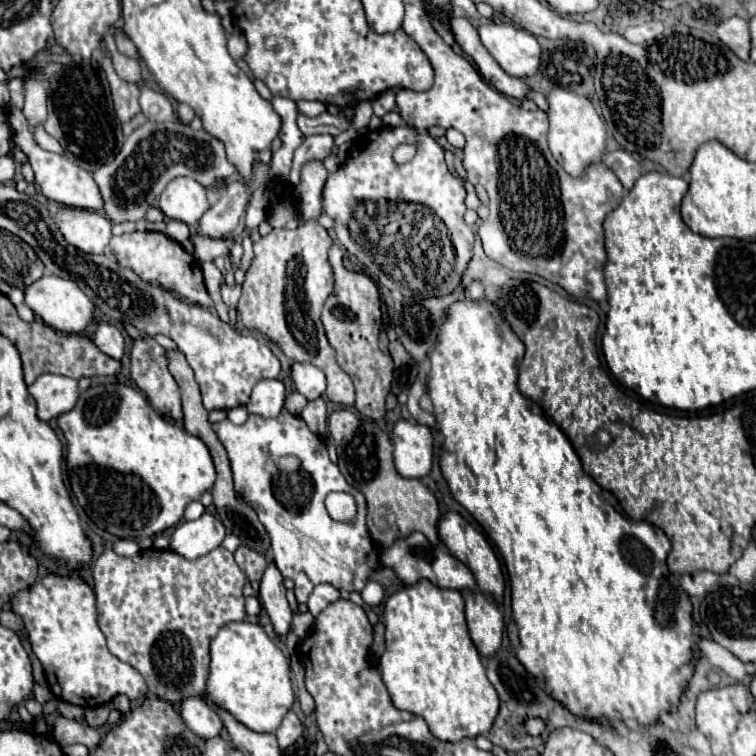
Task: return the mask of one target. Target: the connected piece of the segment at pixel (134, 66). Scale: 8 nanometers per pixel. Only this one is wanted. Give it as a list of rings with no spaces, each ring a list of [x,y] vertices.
[[[114,35],[110,37],[104,37],[104,43],[112,55],[112,63],[114,63],[114,69],[116,73],[124,79],[124,81],[130,81],[130,83],[136,83],[140,79],[140,63],[136,59],[130,59],[126,55],[122,55],[118,49],[116,49],[116,43],[114,43]]]

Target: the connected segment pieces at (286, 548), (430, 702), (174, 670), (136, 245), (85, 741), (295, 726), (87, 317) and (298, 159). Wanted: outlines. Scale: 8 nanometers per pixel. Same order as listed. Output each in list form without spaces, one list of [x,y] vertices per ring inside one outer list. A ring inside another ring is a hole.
[[[282,409],[282,413],[274,419],[264,419],[260,415],[250,415],[244,425],[234,425],[228,419],[214,423],[218,439],[222,441],[232,473],[234,473],[234,489],[236,493],[256,511],[260,523],[264,525],[274,553],[274,563],[278,565],[280,573],[294,581],[294,591],[298,603],[306,603],[312,589],[320,583],[330,583],[336,589],[346,591],[362,591],[368,579],[376,579],[380,585],[388,587],[392,583],[398,583],[396,575],[380,563],[380,551],[372,543],[370,533],[366,529],[366,499],[364,495],[346,483],[340,469],[330,461],[326,445],[320,437],[316,437],[308,425],[302,421],[302,417],[288,413]],[[330,491],[346,491],[356,499],[356,519],[354,521],[334,521],[326,507],[324,499]]]
[[[426,579],[404,587],[386,601],[384,625],[386,651],[380,657],[380,671],[394,707],[420,715],[440,741],[454,743],[488,733],[500,699],[468,635],[460,591],[440,589]]]
[[[216,547],[208,555],[188,561],[170,549],[142,551],[134,557],[120,557],[108,549],[94,561],[92,577],[98,623],[108,641],[110,653],[120,661],[134,665],[134,669],[142,673],[148,689],[156,697],[162,697],[162,701],[170,701],[174,707],[178,707],[186,697],[206,699],[210,641],[224,623],[246,619],[242,595],[246,575],[236,565],[234,555],[224,547]]]
[[[158,231],[124,233],[120,237],[112,237],[110,249],[116,255],[118,263],[126,269],[134,269],[134,273],[138,273],[142,281],[162,285],[164,289],[178,293],[178,297],[182,297],[184,301],[190,301],[192,305],[202,305],[206,309],[212,307],[212,299],[204,287],[200,263],[194,263],[194,255],[188,253],[180,243],[166,237],[164,233],[158,233]]]
[[[64,717],[56,719],[54,737],[62,747],[82,743],[90,751],[94,751],[100,743],[100,733],[94,727],[86,725],[84,721],[74,721],[74,719],[64,719]]]
[[[288,711],[288,715],[282,719],[278,731],[276,731],[276,737],[278,737],[278,747],[280,749],[286,749],[290,745],[294,745],[300,737],[302,737],[304,729],[302,729],[302,723],[300,719],[296,717],[294,711]]]
[[[44,275],[36,283],[32,283],[24,291],[24,295],[26,295],[28,307],[38,317],[42,317],[46,325],[50,325],[50,327],[54,327],[54,329],[58,329],[62,333],[84,333],[84,329],[88,327],[88,323],[94,317],[94,303],[70,279],[62,279],[62,277],[54,277],[54,275]]]
[[[310,135],[304,139],[304,143],[296,149],[294,161],[292,161],[292,171],[290,171],[290,181],[298,185],[300,181],[300,169],[310,163],[310,161],[324,161],[334,147],[332,135]]]

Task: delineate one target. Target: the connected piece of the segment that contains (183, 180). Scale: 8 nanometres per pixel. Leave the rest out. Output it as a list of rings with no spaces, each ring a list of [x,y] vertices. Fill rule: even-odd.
[[[176,177],[160,195],[160,209],[168,219],[184,221],[186,225],[198,225],[202,213],[210,209],[206,189],[190,177]]]

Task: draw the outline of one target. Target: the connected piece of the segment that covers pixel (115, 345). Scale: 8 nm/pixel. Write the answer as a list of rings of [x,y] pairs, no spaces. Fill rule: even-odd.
[[[102,323],[96,327],[94,333],[94,345],[106,353],[112,359],[122,359],[124,355],[124,337],[122,337],[122,329],[112,325],[112,323]]]

